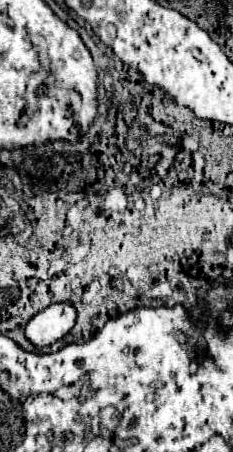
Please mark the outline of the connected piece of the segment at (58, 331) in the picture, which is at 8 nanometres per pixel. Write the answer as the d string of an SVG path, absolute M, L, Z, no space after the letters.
M60 302L38 312L26 322L24 336L38 348L50 346L62 336L66 336L76 322L76 310L72 304Z

